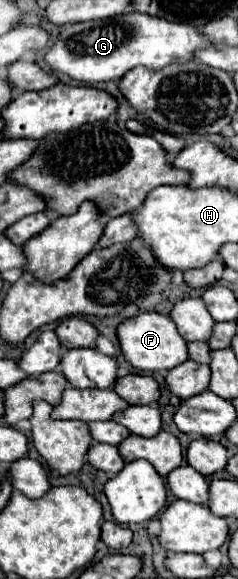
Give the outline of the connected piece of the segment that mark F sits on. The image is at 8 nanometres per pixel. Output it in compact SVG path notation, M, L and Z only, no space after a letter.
M142 312L134 318L124 320L118 328L118 338L124 358L138 370L172 370L174 366L188 360L188 342L178 334L172 318L158 312Z

